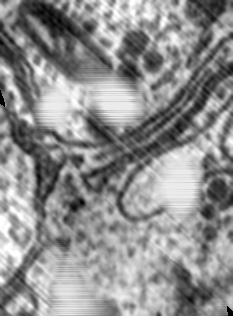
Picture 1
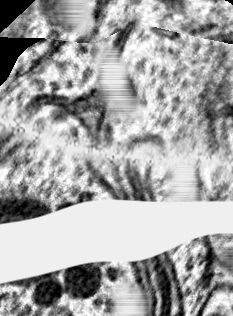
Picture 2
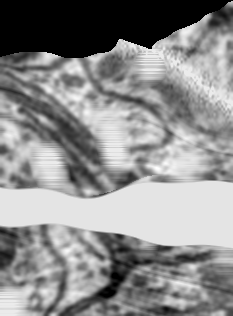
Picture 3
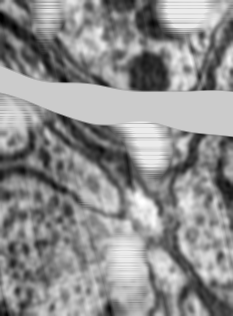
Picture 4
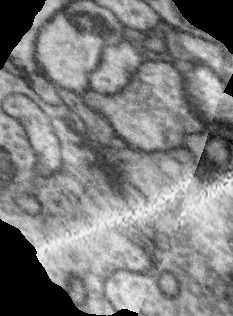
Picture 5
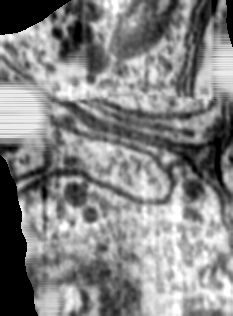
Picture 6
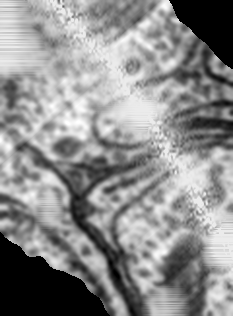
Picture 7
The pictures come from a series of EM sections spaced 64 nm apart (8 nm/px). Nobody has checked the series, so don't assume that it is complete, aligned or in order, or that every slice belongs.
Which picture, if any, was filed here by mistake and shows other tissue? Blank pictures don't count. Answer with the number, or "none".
5

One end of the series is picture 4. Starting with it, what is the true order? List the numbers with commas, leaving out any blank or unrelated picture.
4, 1, 6, 7, 2, 3

